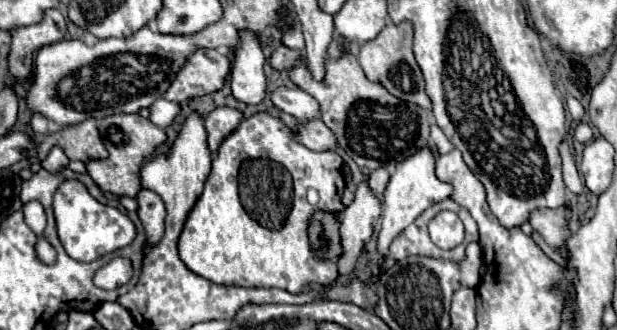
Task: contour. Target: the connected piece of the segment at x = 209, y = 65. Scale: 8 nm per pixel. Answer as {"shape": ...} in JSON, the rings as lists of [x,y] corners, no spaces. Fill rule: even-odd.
{"shape":[[[197,50],[179,70],[171,88],[165,92],[167,100],[183,102],[189,98],[205,96],[223,88],[231,70],[231,60],[217,50]]]}

